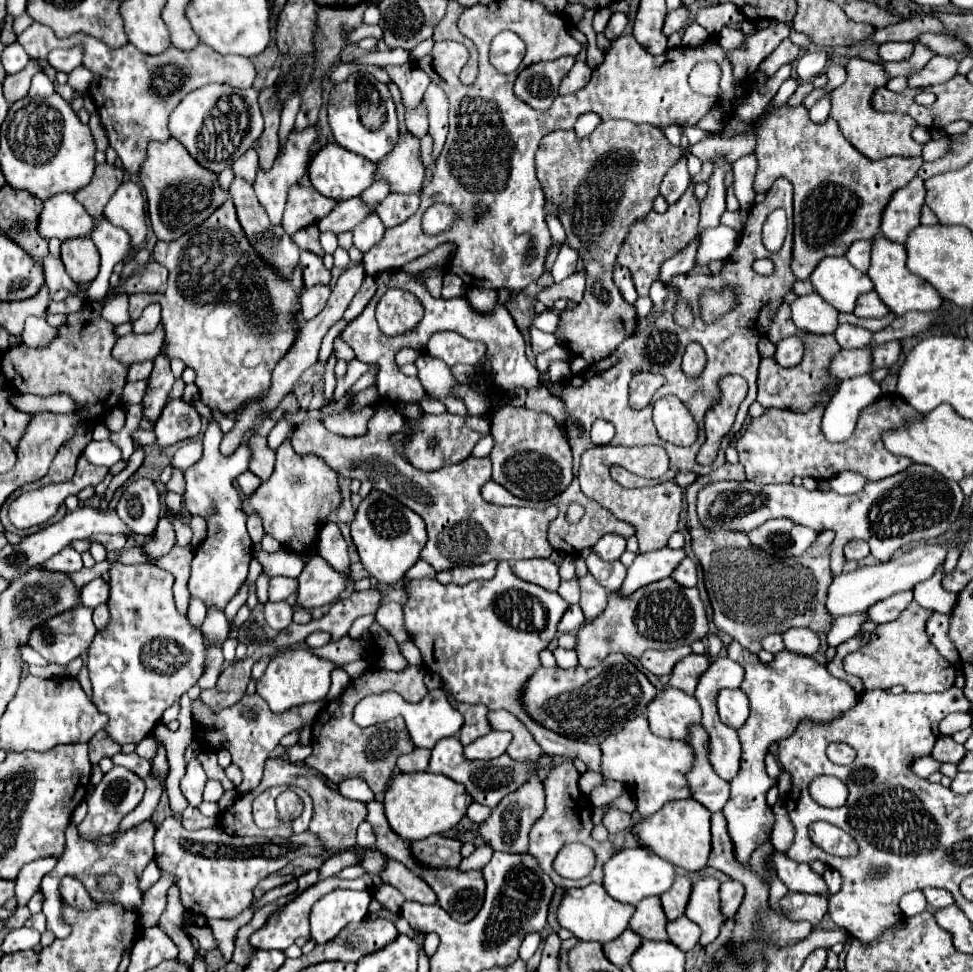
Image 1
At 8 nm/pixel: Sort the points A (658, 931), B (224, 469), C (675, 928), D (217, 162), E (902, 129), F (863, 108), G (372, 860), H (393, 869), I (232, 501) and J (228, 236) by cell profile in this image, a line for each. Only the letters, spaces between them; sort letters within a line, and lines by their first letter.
A
B I
C
D
E F
G
H
J

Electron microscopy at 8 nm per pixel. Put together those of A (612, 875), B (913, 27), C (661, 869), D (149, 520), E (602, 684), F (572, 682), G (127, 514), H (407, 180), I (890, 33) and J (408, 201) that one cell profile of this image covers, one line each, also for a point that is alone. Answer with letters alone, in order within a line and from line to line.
A C
B I
D G
E F
H
J

